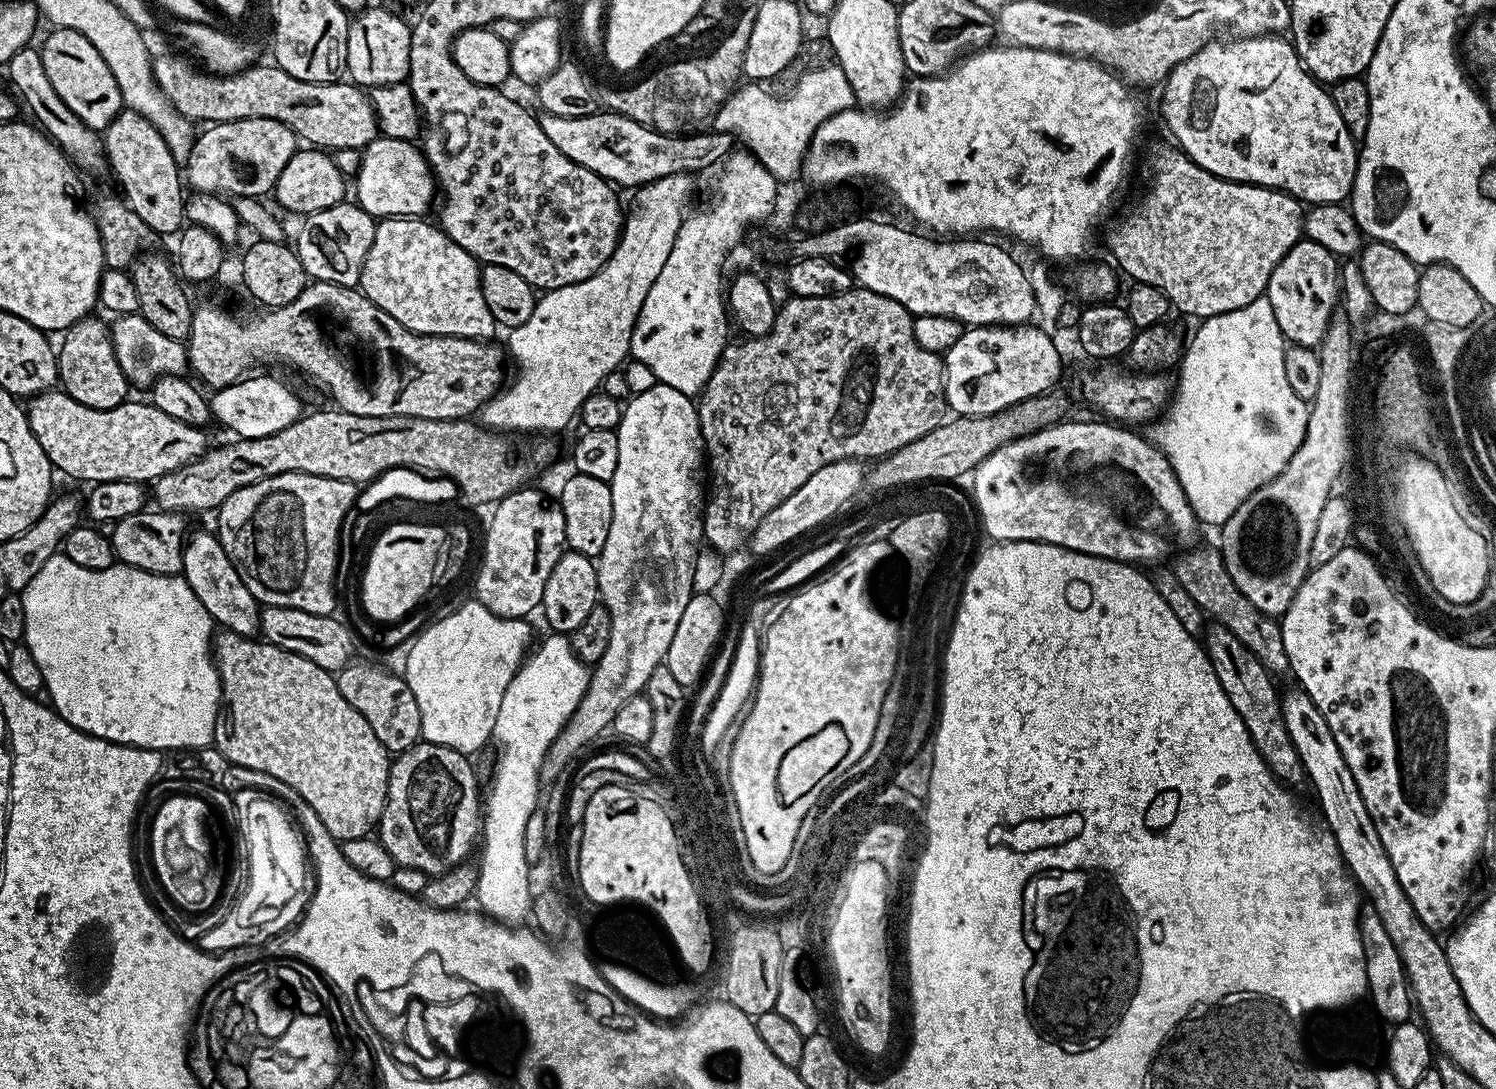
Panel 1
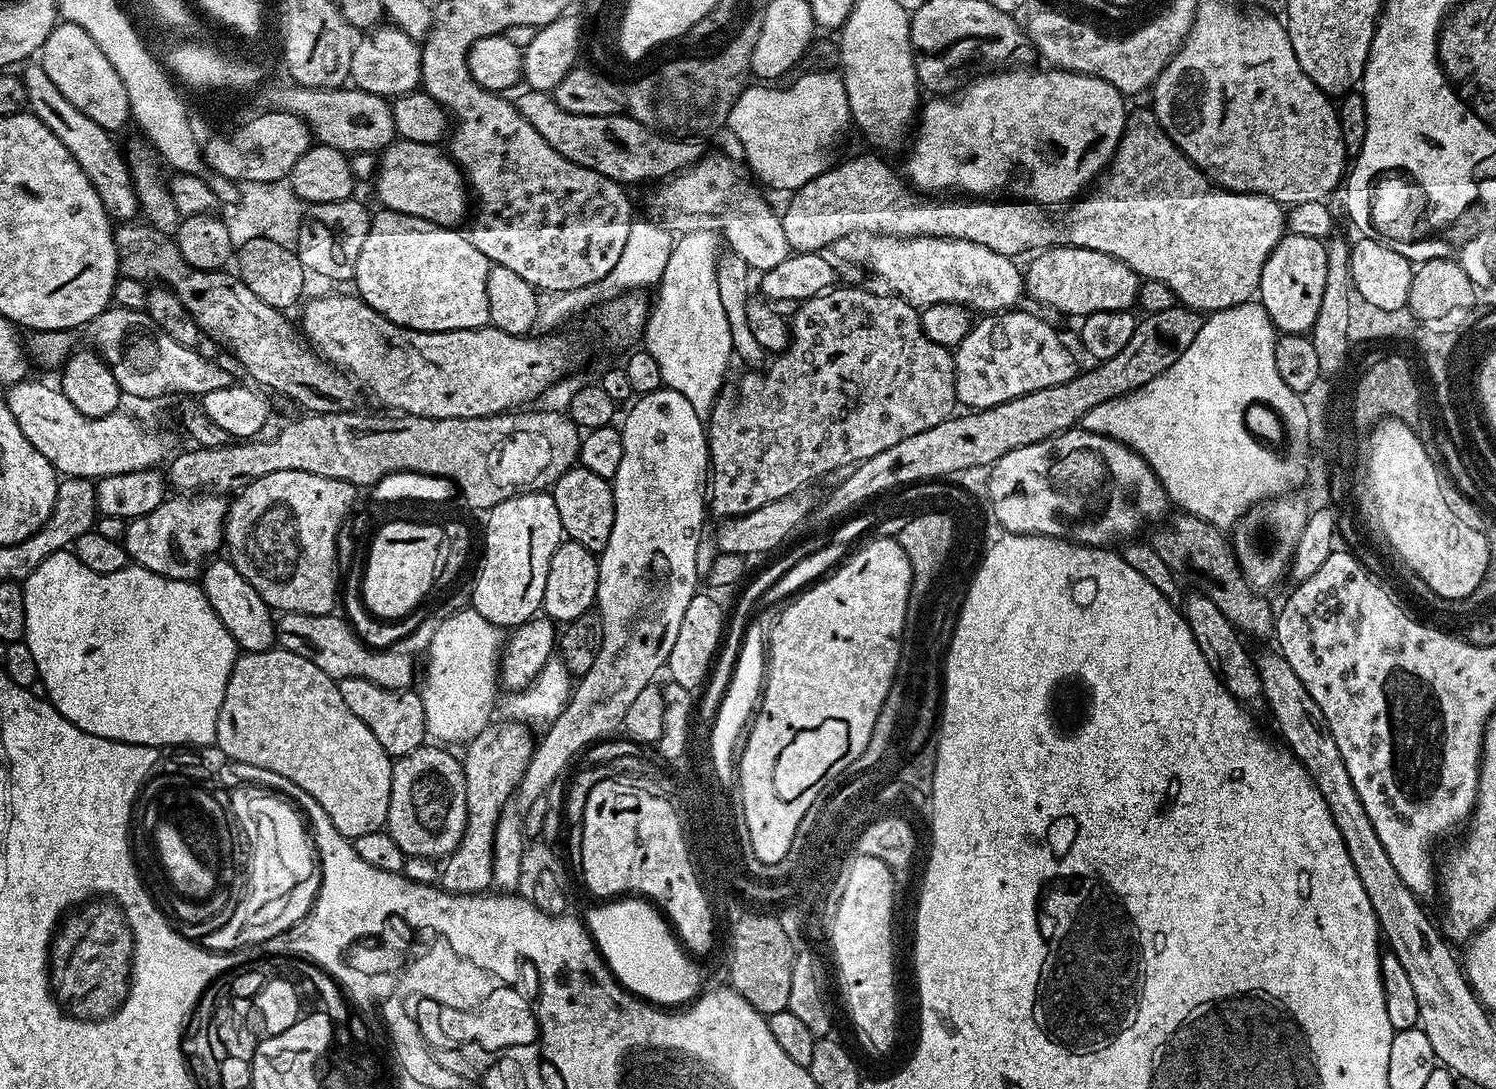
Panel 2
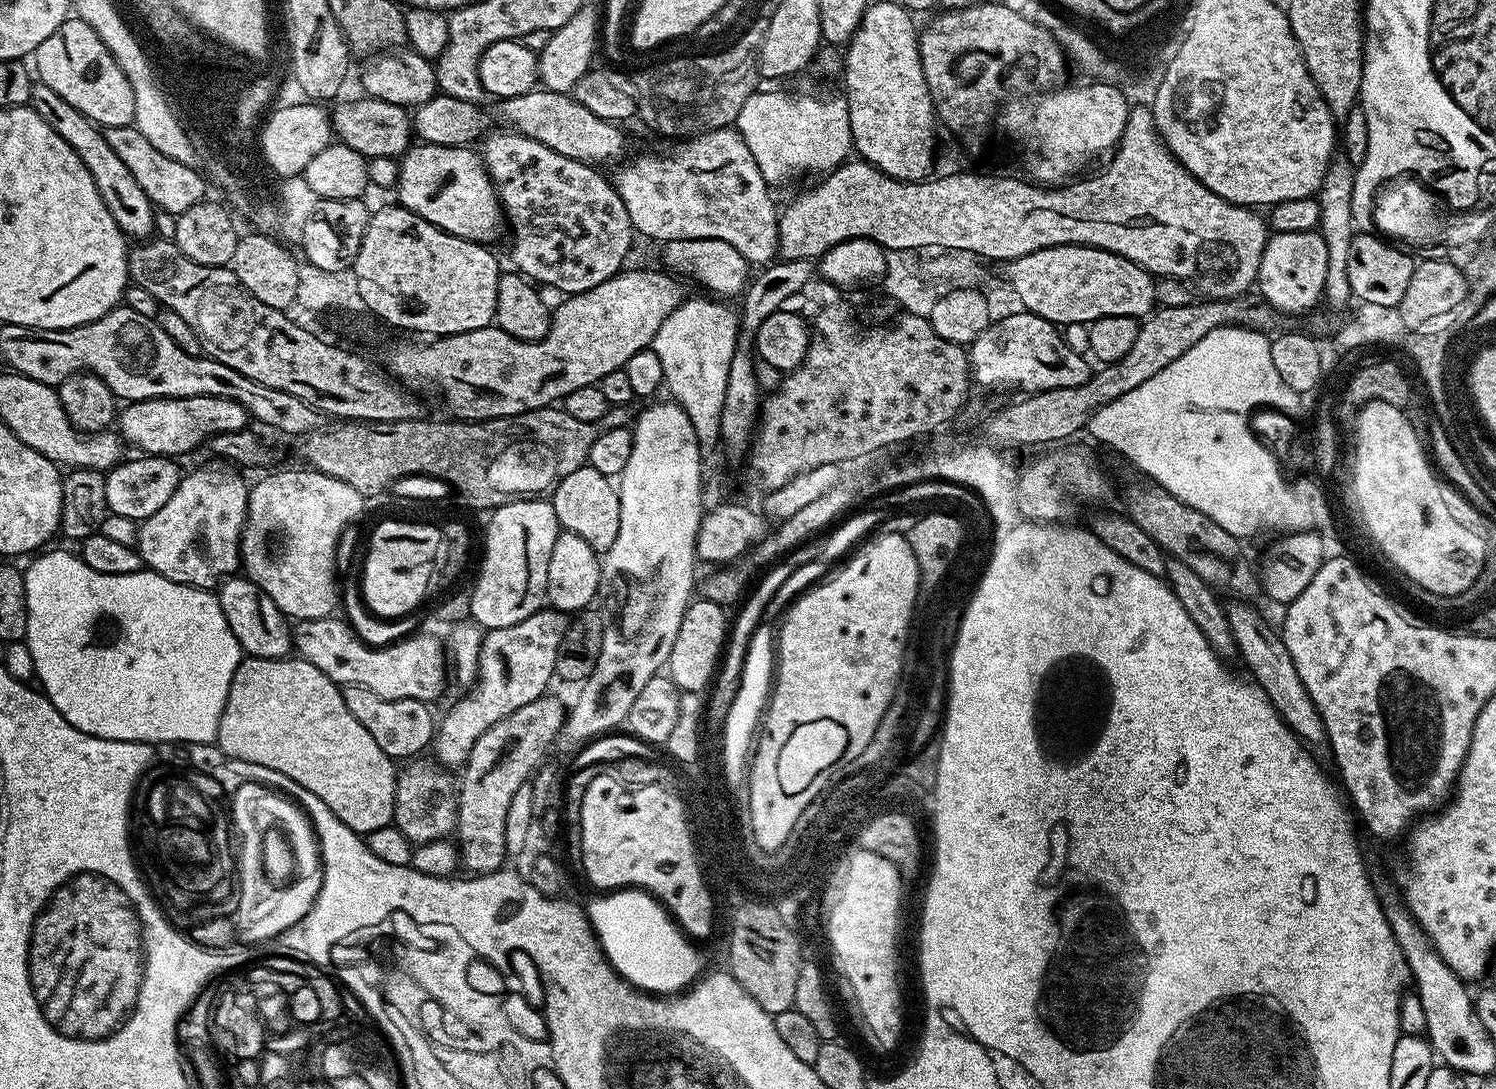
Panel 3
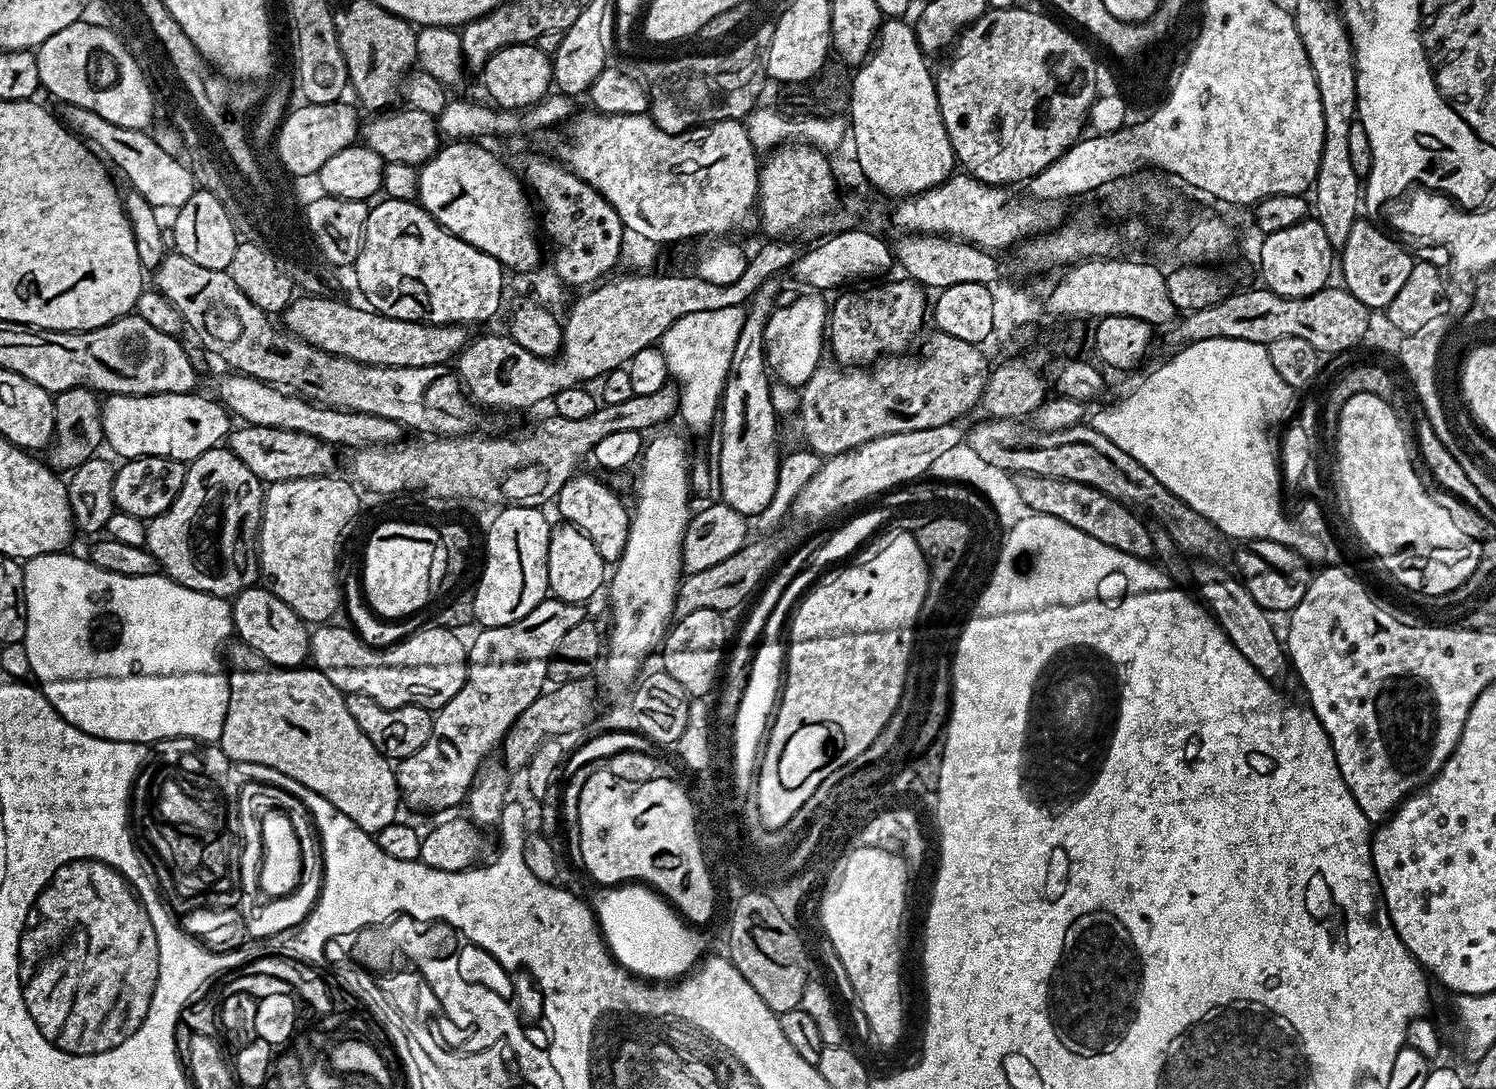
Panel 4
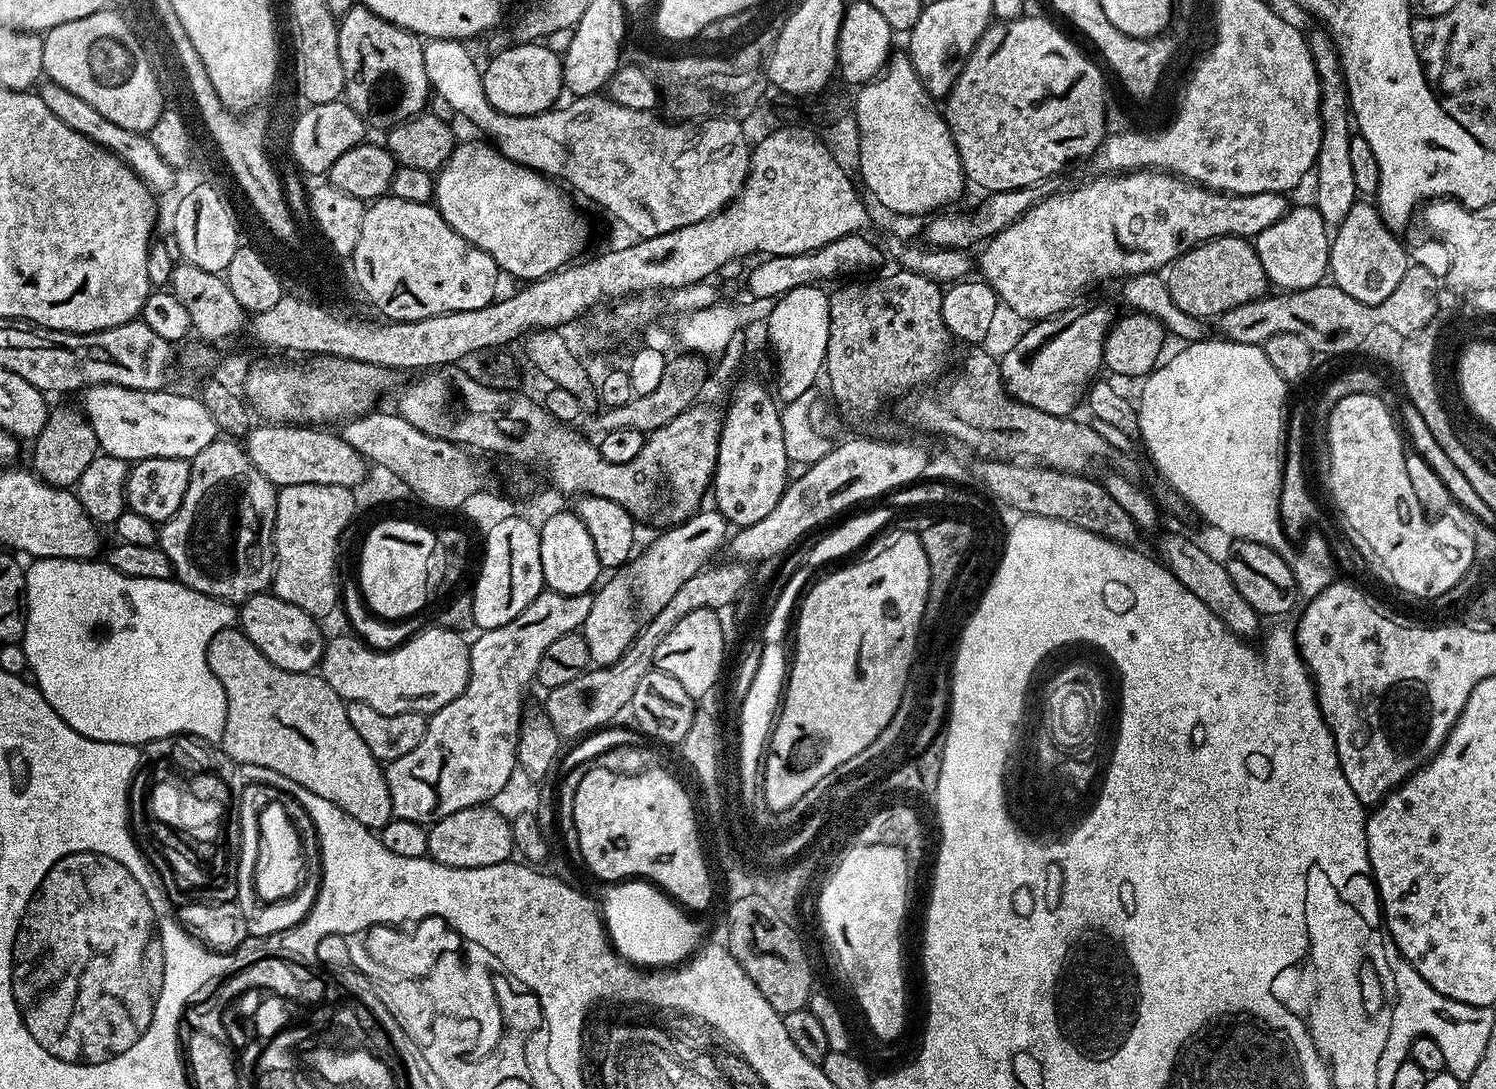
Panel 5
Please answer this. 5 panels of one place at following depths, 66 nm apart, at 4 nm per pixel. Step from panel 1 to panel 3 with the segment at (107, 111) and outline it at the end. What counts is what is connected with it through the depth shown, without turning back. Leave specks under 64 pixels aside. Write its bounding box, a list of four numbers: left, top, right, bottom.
[34,18,134,129]

